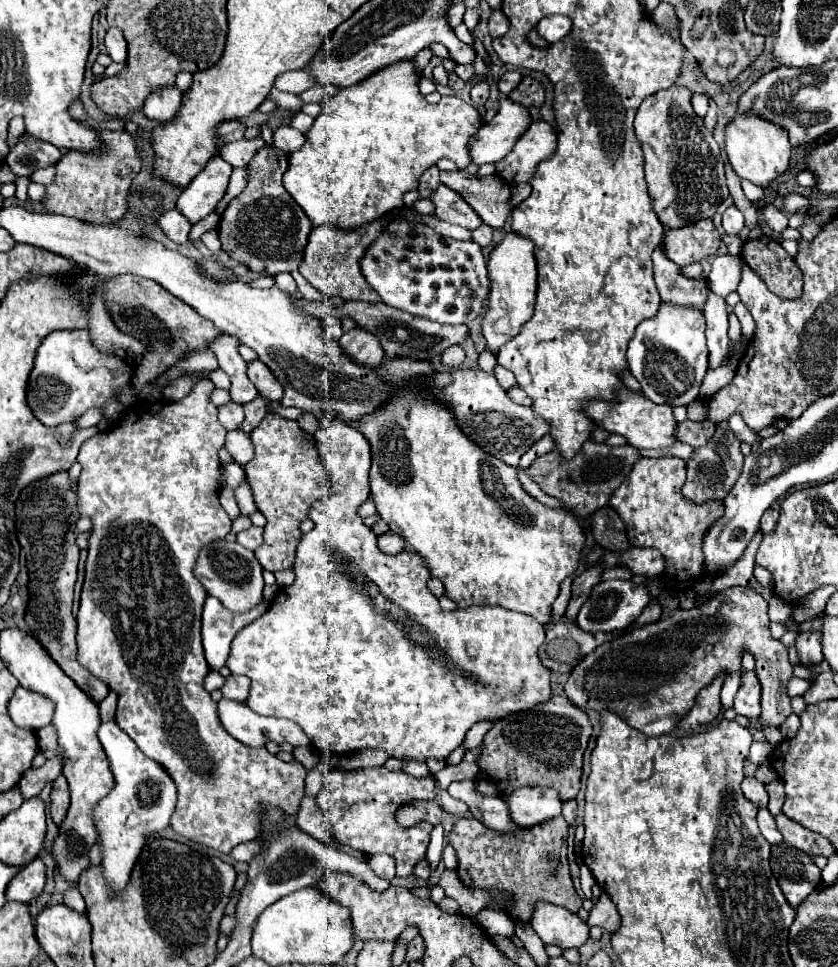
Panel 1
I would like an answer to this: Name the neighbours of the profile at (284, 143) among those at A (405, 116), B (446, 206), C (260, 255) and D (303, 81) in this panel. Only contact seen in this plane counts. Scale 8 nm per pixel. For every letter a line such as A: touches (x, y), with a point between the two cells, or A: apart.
A: touches (301, 146)
B: apart
C: touches (280, 149)
D: apart

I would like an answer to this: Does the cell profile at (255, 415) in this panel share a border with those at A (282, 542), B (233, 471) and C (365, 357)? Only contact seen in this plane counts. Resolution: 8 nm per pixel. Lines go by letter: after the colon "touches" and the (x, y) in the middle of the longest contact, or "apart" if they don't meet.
A: touches (258, 423)
B: apart
C: apart

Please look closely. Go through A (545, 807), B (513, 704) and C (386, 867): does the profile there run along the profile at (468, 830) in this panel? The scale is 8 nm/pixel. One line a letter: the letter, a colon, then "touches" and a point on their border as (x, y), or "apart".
A: touches (541, 822)
B: apart
C: apart

